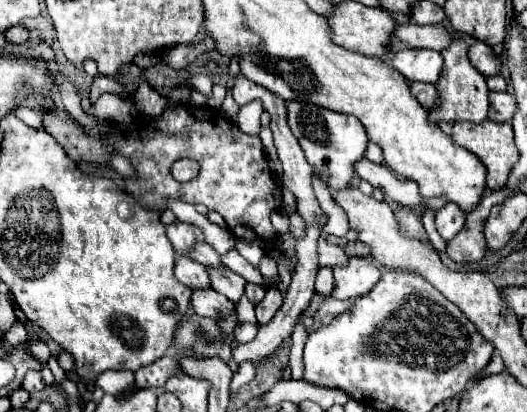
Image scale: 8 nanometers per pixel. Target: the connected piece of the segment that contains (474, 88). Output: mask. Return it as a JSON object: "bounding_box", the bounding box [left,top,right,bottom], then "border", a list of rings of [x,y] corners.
{"bounding_box":[429,41,489,123],"border":[[[455,41],[455,45],[449,45],[441,55],[445,59],[443,65],[443,73],[437,81],[437,89],[441,95],[439,107],[435,111],[429,113],[431,121],[471,121],[471,123],[481,123],[487,119],[487,111],[489,111],[489,89],[485,83],[485,77],[473,69],[471,61],[469,61],[469,43],[467,41]]]}

